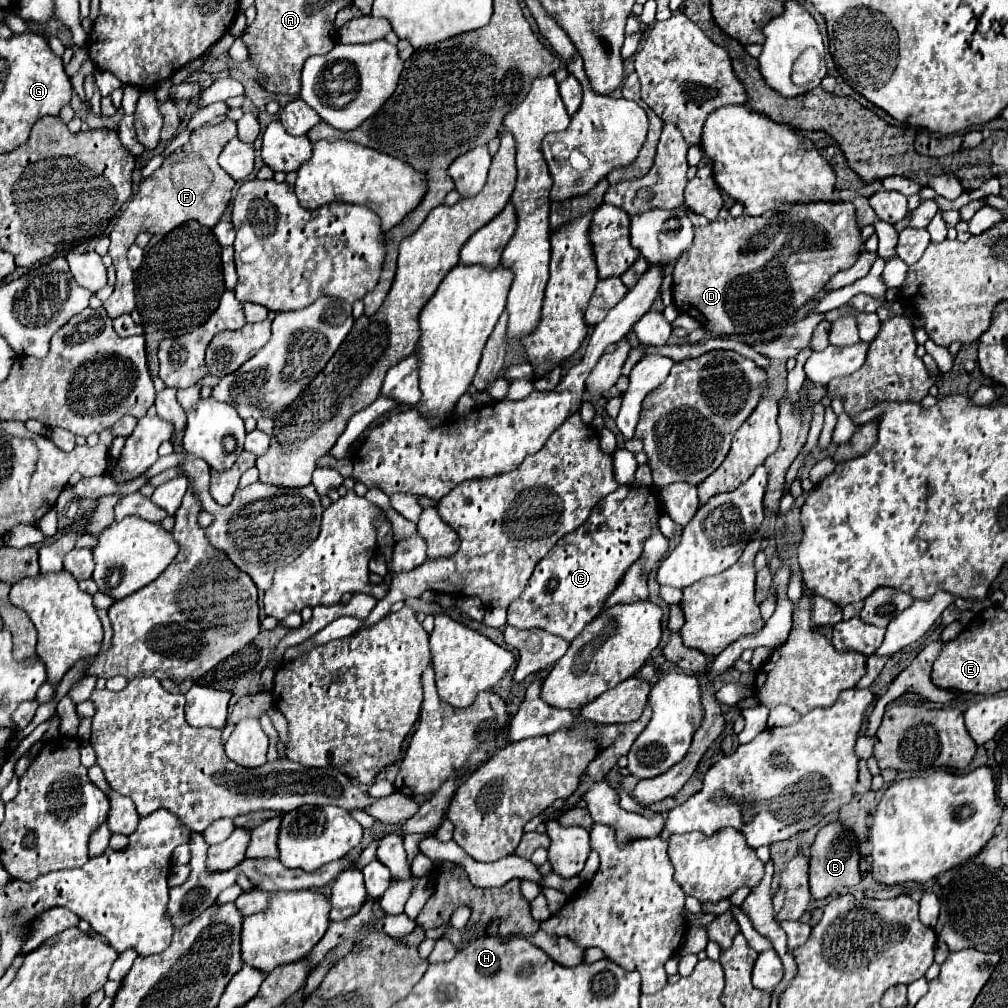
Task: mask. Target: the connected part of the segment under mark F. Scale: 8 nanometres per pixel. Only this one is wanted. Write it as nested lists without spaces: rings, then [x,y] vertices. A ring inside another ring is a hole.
[[[224,120],[216,126],[200,126],[192,132],[190,140],[182,148],[172,152],[152,176],[142,178],[138,194],[128,202],[126,210],[122,212],[122,216],[118,218],[116,226],[110,232],[108,254],[114,260],[116,286],[114,294],[104,302],[104,308],[112,318],[130,314],[136,308],[134,272],[128,264],[127,252],[140,232],[164,236],[166,232],[178,228],[188,220],[198,220],[208,228],[220,222],[232,198],[234,178],[226,170],[222,170],[222,166],[218,164],[218,156],[224,144],[234,136],[236,136],[236,122],[232,120]],[[206,168],[210,168],[210,176],[206,176]]]

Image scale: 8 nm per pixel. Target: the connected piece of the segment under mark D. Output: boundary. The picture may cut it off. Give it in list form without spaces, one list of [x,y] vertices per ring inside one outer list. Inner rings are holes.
[[[852,202],[784,204],[762,216],[742,214],[738,218],[726,216],[716,220],[706,220],[694,212],[688,212],[688,216],[694,224],[694,242],[672,272],[674,306],[678,312],[696,318],[716,336],[756,334],[786,324],[806,304],[816,302],[828,280],[836,272],[850,268],[864,246]]]

